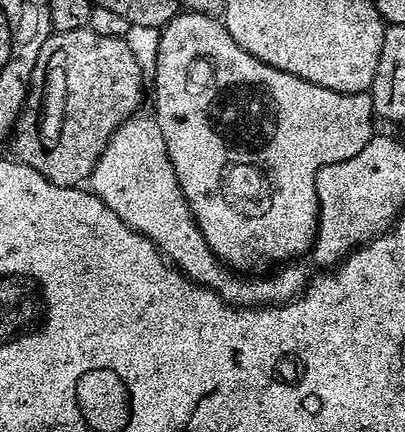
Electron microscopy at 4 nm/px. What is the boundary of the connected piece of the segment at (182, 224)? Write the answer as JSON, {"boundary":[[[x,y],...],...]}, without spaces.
{"boundary":[[[144,115],[131,116],[112,135],[92,171],[90,191],[106,202],[106,206],[110,206],[110,210],[126,222],[126,226],[154,241],[165,260],[179,268],[183,276],[195,284],[215,290],[226,301],[275,306],[287,304],[301,295],[306,288],[306,276],[295,272],[292,266],[285,267],[288,268],[285,272],[269,280],[248,280],[252,278],[241,278],[213,254],[206,238],[202,238],[202,230],[196,219],[192,217],[190,206],[182,194],[182,186],[178,186],[162,130],[158,130],[158,122],[151,115]]]}

